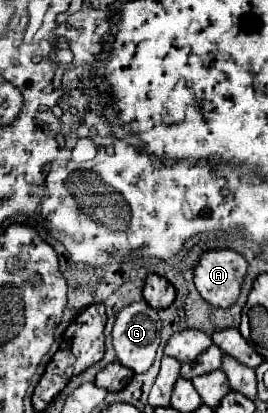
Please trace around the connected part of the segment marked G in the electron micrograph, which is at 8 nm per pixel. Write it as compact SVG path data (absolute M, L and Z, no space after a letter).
M145 300L125 306L117 314L113 324L113 346L117 352L117 360L123 366L135 370L135 374L145 372L155 360L155 352L159 346L159 330L161 330L161 320L157 316L157 308L149 306Z

